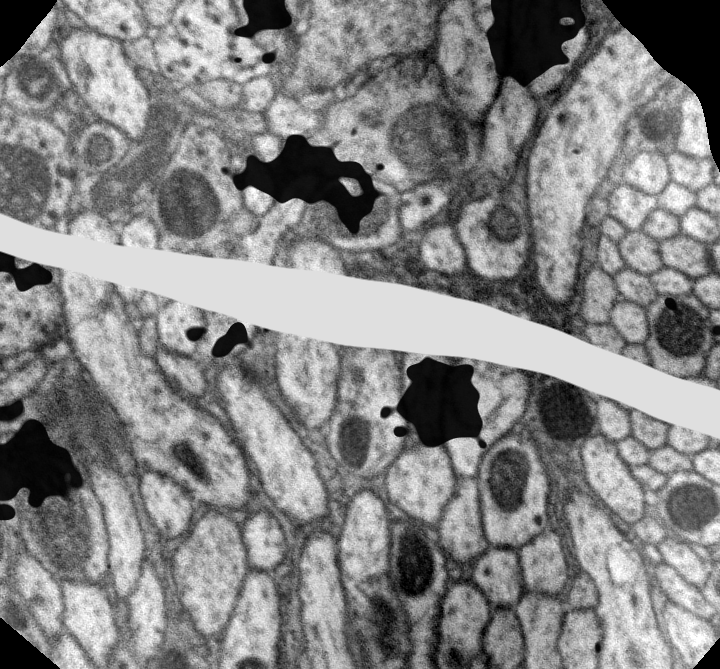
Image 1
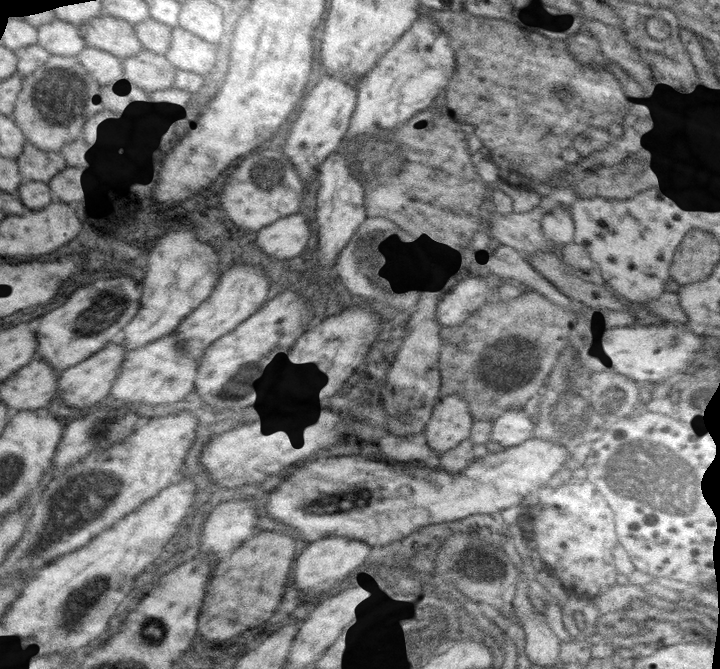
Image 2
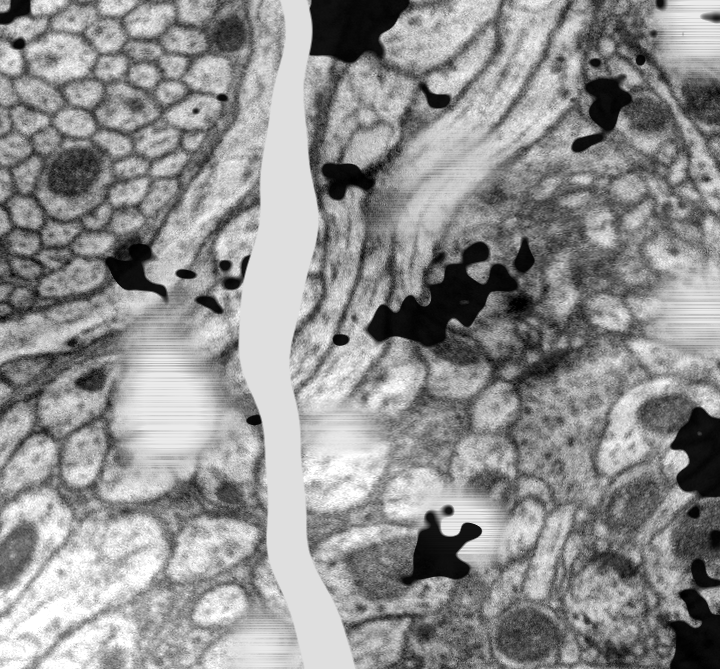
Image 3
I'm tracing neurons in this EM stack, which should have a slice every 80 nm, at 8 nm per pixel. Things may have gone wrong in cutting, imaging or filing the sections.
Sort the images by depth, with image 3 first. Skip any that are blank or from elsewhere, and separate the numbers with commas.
3, 2, 1

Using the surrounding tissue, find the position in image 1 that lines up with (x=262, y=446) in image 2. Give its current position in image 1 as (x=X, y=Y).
(x=294, y=480)

